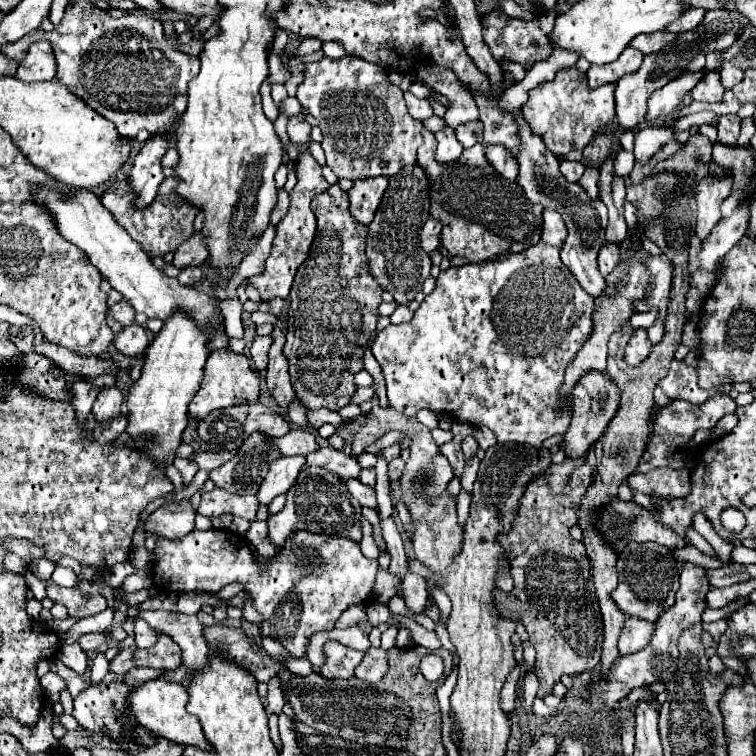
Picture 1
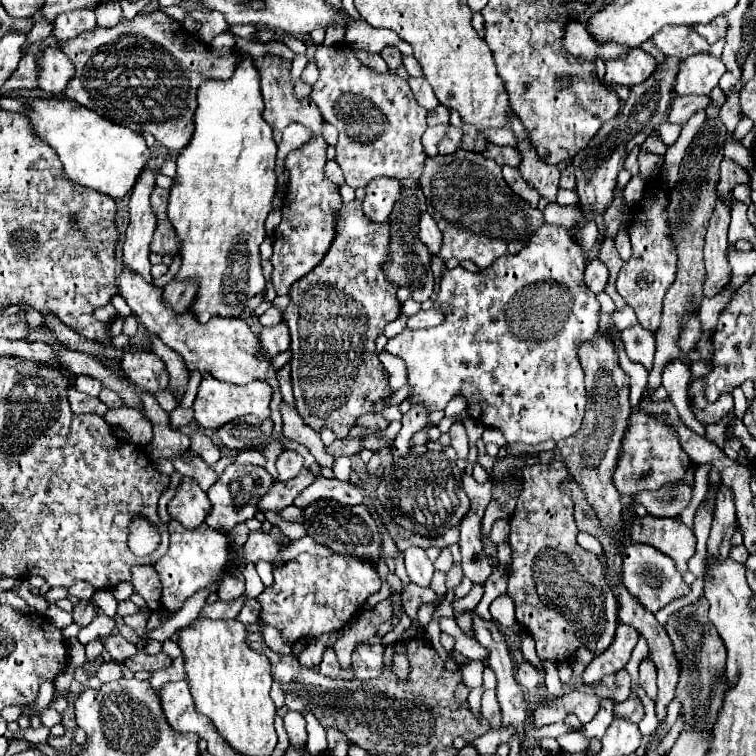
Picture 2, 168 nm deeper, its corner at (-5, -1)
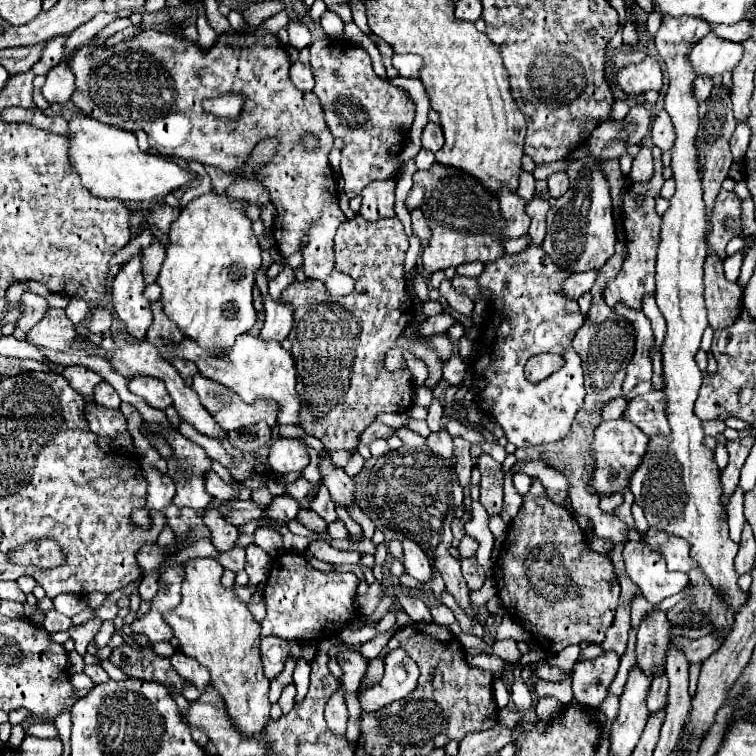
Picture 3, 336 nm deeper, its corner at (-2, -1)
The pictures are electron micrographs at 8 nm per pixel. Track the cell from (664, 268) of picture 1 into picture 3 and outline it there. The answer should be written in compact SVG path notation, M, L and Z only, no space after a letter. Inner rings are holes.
M658 146L652 148L652 154L654 154L652 182L634 182L624 196L624 232L626 232L628 256L624 260L620 274L612 282L608 282L604 290L604 300L610 308L614 308L616 304L622 304L630 310L642 310L642 298L656 292L654 272L656 272L656 248L660 244L662 216L658 216L654 208L664 184L664 164L660 158L662 150Z

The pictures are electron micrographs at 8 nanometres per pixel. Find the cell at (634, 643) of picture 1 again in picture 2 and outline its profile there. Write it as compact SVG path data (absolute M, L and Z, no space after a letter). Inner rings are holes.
M619 624L611 646L603 654L599 654L591 664L587 664L587 668L581 676L583 684L599 682L603 676L625 668L635 644L637 644L637 638L639 638L639 632L635 628L631 628L627 624Z

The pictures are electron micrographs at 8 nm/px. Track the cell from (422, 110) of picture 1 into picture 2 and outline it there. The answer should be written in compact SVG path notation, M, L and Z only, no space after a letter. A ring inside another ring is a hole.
M409 76L407 82L409 82L409 86L411 86L411 90L413 90L415 98L417 98L417 102L423 104L425 110L433 110L433 108L439 104L439 100L435 98L435 94L433 94L433 90L431 90L431 84L427 82L425 76L421 76L421 78Z

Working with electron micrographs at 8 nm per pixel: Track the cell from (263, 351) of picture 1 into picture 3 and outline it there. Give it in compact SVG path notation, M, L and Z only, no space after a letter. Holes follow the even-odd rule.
M264 296L264 326L260 330L260 340L264 342L284 342L292 330L292 306L282 300L272 300Z

